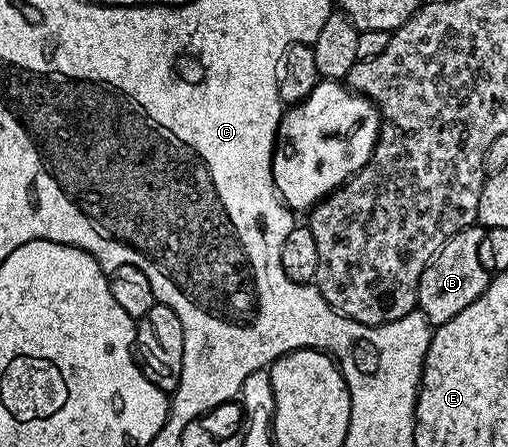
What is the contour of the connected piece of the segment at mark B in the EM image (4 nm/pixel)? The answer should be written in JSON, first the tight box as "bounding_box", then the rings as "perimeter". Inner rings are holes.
{"bounding_box":[417,224,489,327],"perimeter":[[[478,224],[470,225],[457,235],[450,237],[439,252],[427,262],[425,271],[419,280],[419,303],[417,308],[432,326],[438,327],[449,323],[453,315],[465,311],[473,299],[477,299],[485,291],[489,280],[489,273],[481,265],[478,251],[484,230]]]}

